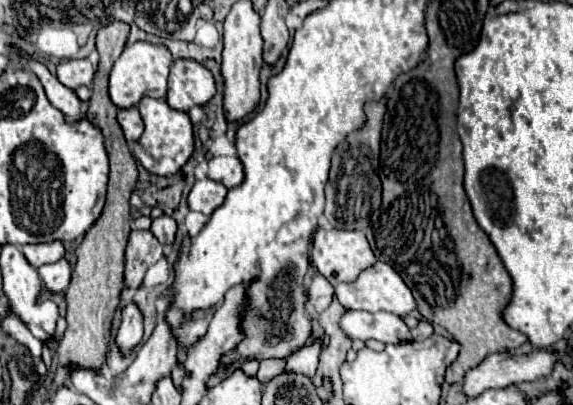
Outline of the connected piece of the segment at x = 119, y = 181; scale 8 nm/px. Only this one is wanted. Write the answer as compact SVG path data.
M110 22L108 26L102 26L96 36L96 48L100 52L100 64L94 76L94 88L92 98L88 106L88 120L96 124L106 138L106 152L110 158L110 182L108 182L108 196L102 210L102 216L94 222L94 226L86 232L84 240L76 248L76 266L72 270L72 282L66 290L66 302L68 302L68 328L64 332L62 342L58 342L58 348L54 352L54 360L50 366L50 378L54 386L62 386L68 376L68 364L76 364L82 368L94 368L100 370L100 366L106 360L106 348L110 340L110 324L112 316L120 302L120 292L124 288L124 248L130 234L130 194L136 186L138 170L136 162L132 158L132 152L126 144L126 138L122 134L122 128L116 120L118 108L108 96L108 76L118 60L120 52L126 46L130 26L126 22Z

